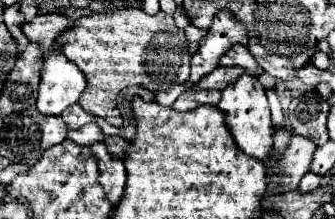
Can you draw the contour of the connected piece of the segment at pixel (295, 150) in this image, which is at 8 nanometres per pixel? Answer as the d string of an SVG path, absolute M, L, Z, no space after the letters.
M299 135L291 137L289 149L279 159L279 171L277 171L277 175L285 175L289 179L289 185L283 185L281 191L293 191L293 189L297 189L301 177L311 167L311 159L313 159L315 149L317 149L317 145L309 137L299 137Z

